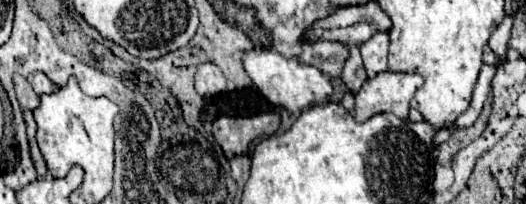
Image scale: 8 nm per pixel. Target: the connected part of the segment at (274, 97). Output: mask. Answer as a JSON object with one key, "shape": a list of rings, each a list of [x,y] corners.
{"shape":[[[254,47],[250,51],[244,51],[242,67],[248,73],[248,77],[252,79],[252,83],[258,87],[258,91],[272,105],[284,107],[292,113],[298,113],[304,107],[310,107],[312,103],[324,103],[332,93],[330,79],[326,75],[322,75],[314,65],[306,65],[298,57],[284,57],[274,49]]]}

